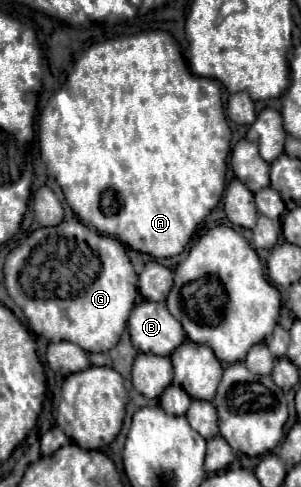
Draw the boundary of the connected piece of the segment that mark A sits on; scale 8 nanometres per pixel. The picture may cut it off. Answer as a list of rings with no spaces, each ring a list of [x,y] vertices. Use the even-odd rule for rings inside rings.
[[[163,30],[141,31],[133,36],[121,36],[105,42],[97,42],[87,48],[75,61],[73,72],[67,76],[67,82],[59,92],[55,92],[47,106],[41,110],[39,116],[39,146],[41,146],[41,160],[47,166],[47,174],[55,176],[57,184],[61,186],[67,204],[73,212],[97,232],[115,236],[133,250],[143,254],[151,254],[153,258],[169,258],[183,252],[189,238],[192,238],[198,226],[211,212],[225,190],[225,160],[229,154],[231,130],[225,120],[223,104],[221,104],[221,84],[211,78],[199,78],[189,72],[189,65],[180,52],[179,45],[171,34]]]

